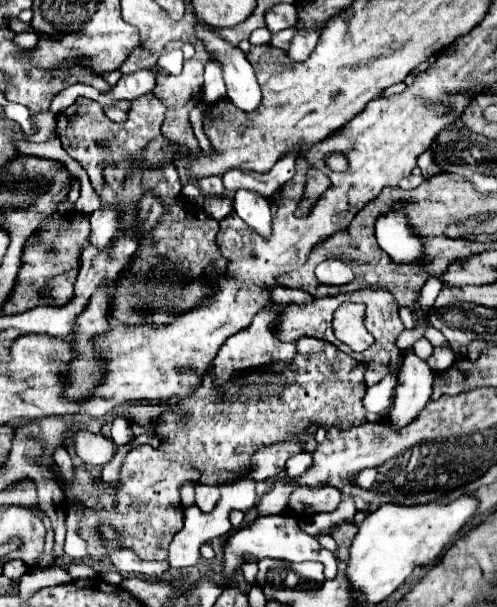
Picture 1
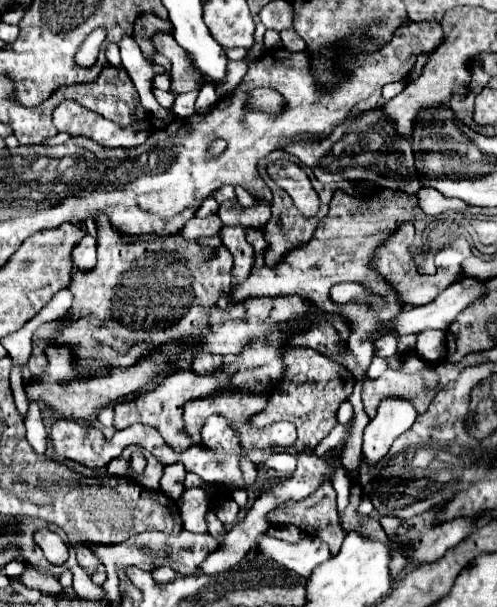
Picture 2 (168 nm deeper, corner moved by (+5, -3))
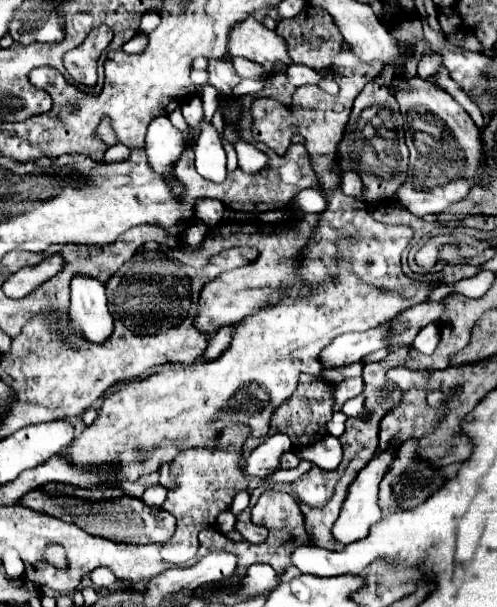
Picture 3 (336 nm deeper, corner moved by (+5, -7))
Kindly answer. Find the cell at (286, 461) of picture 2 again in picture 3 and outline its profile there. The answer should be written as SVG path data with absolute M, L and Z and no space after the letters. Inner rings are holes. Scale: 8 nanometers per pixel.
M274 434L270 436L248 458L248 464L246 464L248 474L258 476L262 480L270 478L276 470L280 470L280 458L288 450L292 450L292 442L290 442L287 434Z

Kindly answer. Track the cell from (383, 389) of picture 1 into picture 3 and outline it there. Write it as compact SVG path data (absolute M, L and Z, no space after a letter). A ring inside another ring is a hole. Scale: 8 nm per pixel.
M336 412L336 414L332 416L332 420L328 422L328 434L332 434L332 436L342 436L342 432L344 432L344 422L346 422L346 416L344 416L342 412Z

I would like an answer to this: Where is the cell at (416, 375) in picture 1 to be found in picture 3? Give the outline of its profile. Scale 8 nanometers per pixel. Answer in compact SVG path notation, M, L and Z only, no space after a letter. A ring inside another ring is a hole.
M388 448L386 452L376 452L376 456L358 472L356 482L350 484L348 496L344 500L344 506L342 506L342 512L340 512L340 516L338 516L338 520L336 520L334 528L332 528L332 534L334 534L336 542L350 544L350 542L366 538L368 532L370 532L370 526L376 524L382 518L380 508L378 508L378 484L384 478L392 458L394 458L394 448Z

